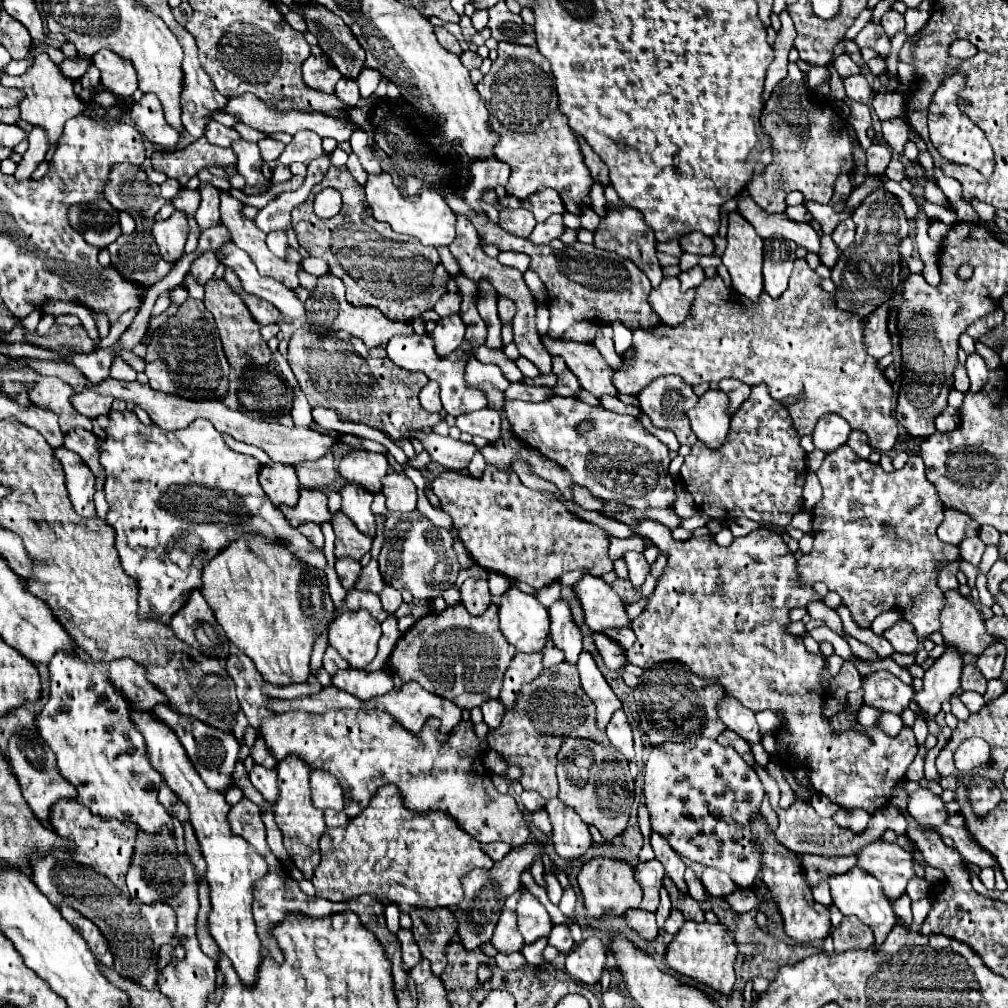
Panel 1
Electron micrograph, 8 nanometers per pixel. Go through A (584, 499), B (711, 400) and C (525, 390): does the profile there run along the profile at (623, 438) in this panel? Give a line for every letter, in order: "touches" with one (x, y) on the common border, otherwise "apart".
A: touches (589, 490)
B: apart
C: touches (538, 402)

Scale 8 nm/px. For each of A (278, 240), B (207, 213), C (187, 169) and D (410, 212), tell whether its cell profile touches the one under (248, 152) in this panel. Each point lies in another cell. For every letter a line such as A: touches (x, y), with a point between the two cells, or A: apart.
A: apart
B: apart
C: touches (235, 155)
D: apart

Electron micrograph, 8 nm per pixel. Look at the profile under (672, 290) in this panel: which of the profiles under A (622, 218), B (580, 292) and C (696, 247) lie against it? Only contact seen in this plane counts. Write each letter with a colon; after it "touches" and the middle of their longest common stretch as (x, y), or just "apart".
A: touches (659, 283)
B: touches (651, 306)
C: apart

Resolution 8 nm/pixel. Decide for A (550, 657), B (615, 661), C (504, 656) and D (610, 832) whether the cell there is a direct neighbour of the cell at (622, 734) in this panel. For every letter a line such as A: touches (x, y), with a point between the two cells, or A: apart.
A: apart
B: apart
C: apart
D: touches (619, 751)

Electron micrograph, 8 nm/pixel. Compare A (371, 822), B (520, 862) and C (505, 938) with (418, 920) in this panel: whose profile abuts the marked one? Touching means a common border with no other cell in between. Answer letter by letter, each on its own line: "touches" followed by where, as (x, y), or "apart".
A: touches (429, 908)
B: touches (455, 922)
C: apart

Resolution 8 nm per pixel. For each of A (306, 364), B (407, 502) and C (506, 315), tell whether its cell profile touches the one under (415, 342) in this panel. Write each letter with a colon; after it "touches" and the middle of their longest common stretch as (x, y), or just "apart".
A: touches (403, 368)
B: apart
C: apart

